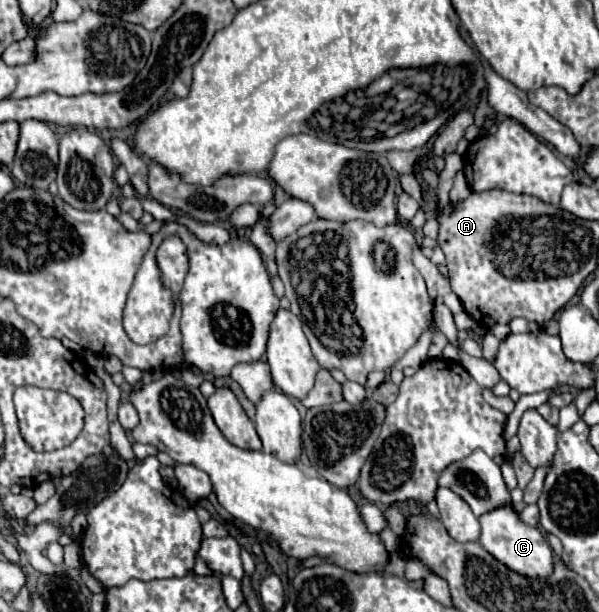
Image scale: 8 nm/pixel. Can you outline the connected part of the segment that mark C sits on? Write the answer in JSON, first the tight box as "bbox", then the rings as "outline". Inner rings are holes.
{"bbox":[479,503,553,577],"outline":[[[505,503],[501,507],[495,507],[493,511],[483,513],[479,517],[479,523],[481,523],[479,543],[509,569],[527,577],[545,577],[549,575],[549,571],[553,571],[553,551],[549,547],[545,533],[539,531],[537,527],[525,525],[511,503]]]}

